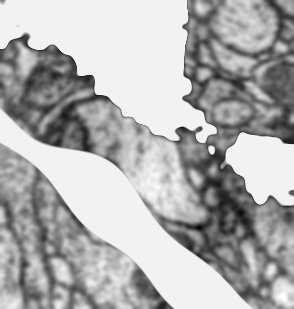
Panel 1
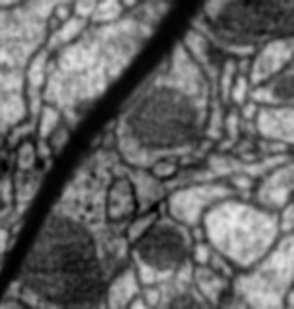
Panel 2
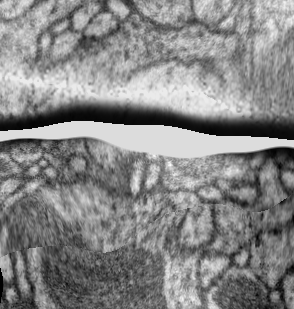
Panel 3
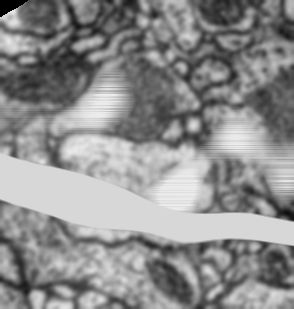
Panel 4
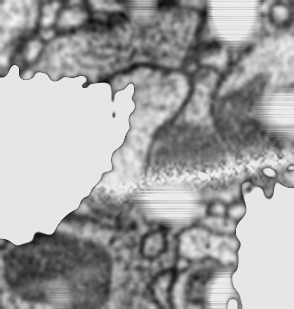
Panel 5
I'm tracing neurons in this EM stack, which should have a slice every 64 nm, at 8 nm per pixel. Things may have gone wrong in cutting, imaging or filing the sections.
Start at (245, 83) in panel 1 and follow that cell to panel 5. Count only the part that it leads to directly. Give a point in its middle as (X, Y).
(161, 286)

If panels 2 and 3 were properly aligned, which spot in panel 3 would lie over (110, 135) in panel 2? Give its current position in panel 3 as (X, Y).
(153, 160)

